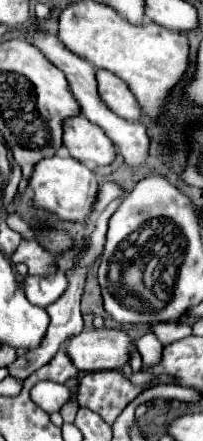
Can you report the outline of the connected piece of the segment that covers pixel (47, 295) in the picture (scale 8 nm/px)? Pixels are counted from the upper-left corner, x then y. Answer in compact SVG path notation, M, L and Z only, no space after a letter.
M57 267L57 271L51 275L25 275L23 289L29 303L47 307L63 295L63 291L67 289L67 279L63 269Z

